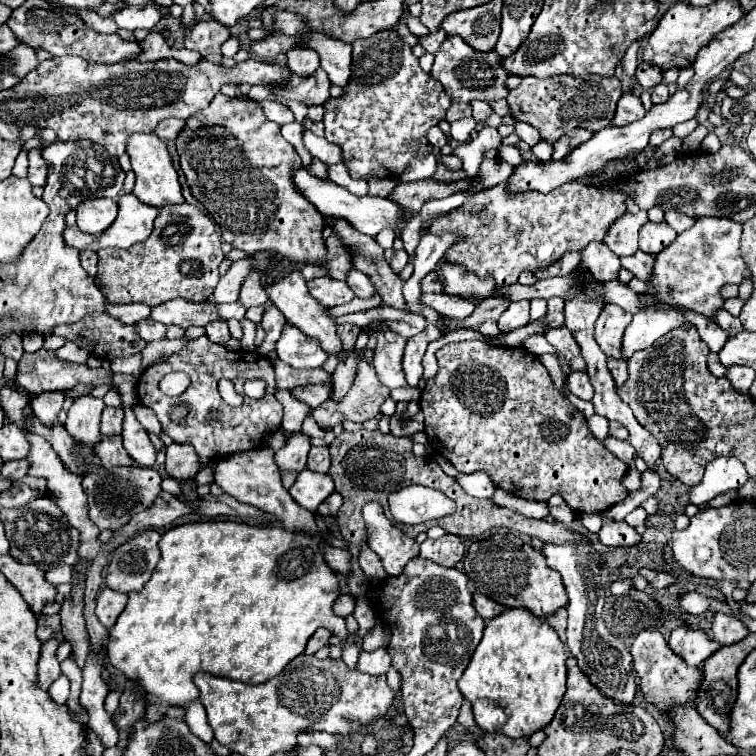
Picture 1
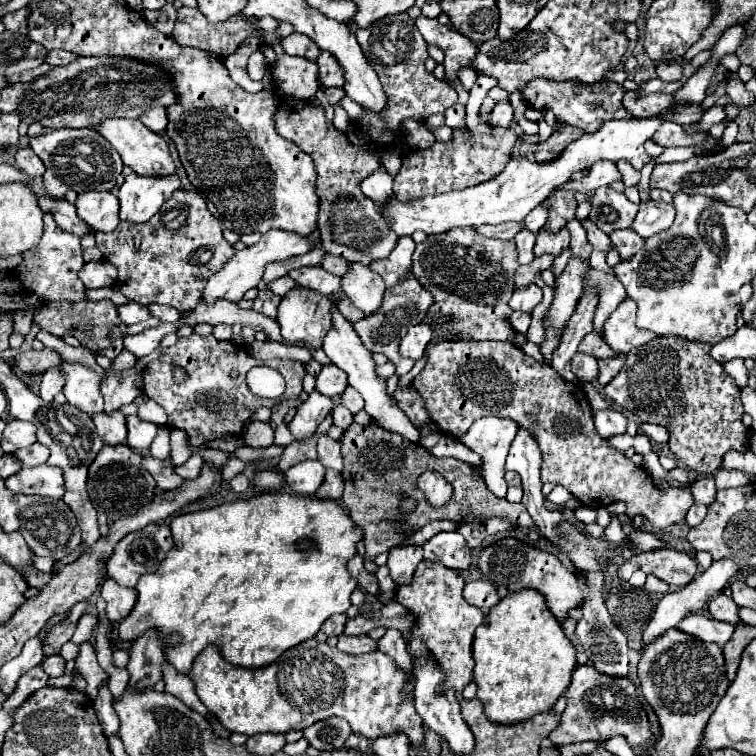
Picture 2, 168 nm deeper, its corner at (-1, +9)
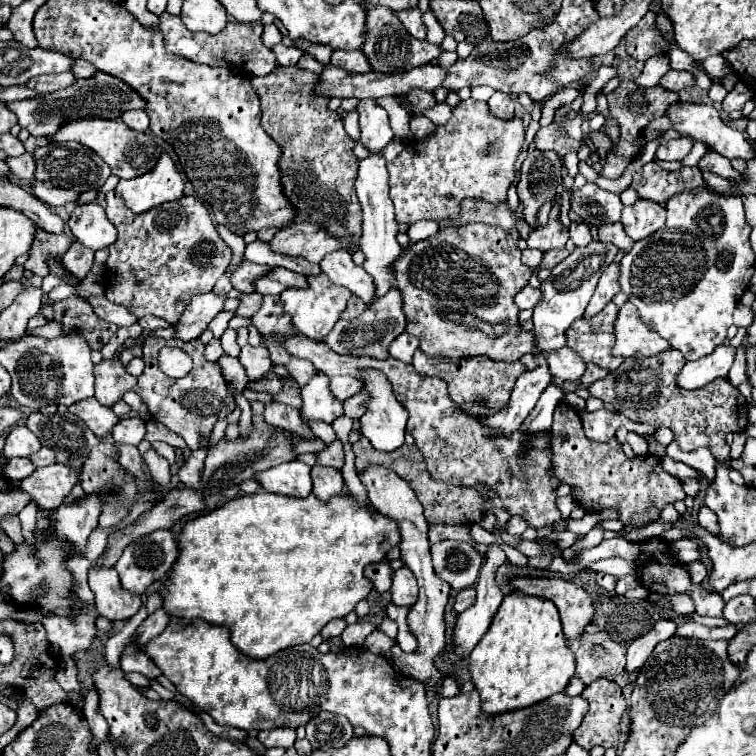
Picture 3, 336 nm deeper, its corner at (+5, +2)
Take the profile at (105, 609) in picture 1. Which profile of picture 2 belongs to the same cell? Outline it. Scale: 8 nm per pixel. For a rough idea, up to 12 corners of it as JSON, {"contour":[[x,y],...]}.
{"contour":[[107,578],[100,587],[110,621],[126,618],[137,600],[133,588]]}

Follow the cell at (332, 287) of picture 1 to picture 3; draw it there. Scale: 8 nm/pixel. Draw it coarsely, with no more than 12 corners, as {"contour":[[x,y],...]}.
{"contour":[[275,267],[253,281],[261,295],[281,295],[305,287],[307,279],[285,267]]}

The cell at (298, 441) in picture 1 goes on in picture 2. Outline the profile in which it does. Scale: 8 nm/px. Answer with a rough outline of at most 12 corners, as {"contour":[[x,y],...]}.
{"contour":[[313,390],[301,402],[289,430],[295,440],[311,438],[331,398]]}

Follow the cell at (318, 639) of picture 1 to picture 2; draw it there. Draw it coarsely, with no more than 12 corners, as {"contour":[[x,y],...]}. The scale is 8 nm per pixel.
{"contour":[[345,614],[331,616],[321,632],[327,636],[339,636],[347,622]]}

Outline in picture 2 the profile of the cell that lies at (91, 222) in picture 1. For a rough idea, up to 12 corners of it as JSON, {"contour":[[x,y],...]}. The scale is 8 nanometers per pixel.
{"contour":[[113,192],[77,196],[77,216],[95,232],[119,224]]}

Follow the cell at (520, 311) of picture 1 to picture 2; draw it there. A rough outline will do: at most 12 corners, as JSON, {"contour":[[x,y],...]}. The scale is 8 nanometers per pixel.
{"contour":[[541,288],[515,290],[509,308],[533,312],[541,302]]}

